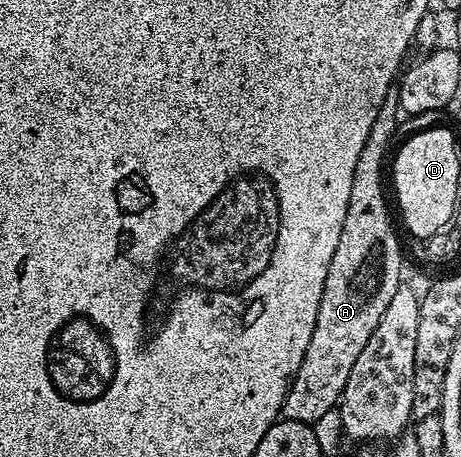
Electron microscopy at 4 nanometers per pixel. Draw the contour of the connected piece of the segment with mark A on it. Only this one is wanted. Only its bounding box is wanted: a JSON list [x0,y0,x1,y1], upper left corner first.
[282,92,403,424]

